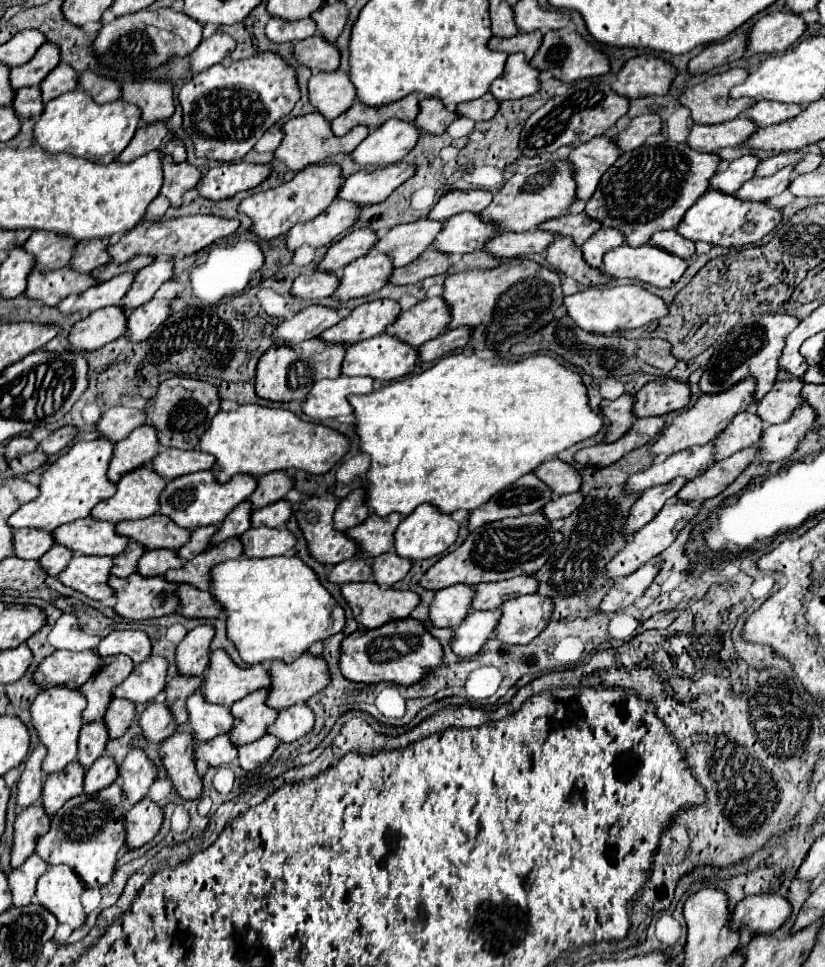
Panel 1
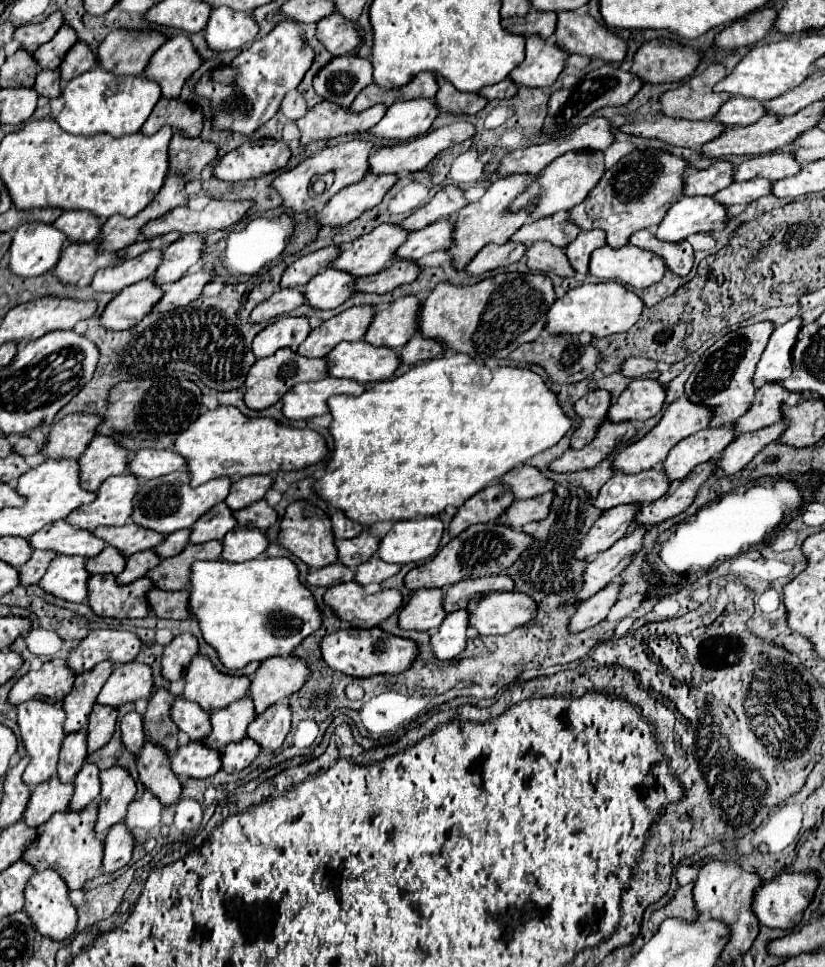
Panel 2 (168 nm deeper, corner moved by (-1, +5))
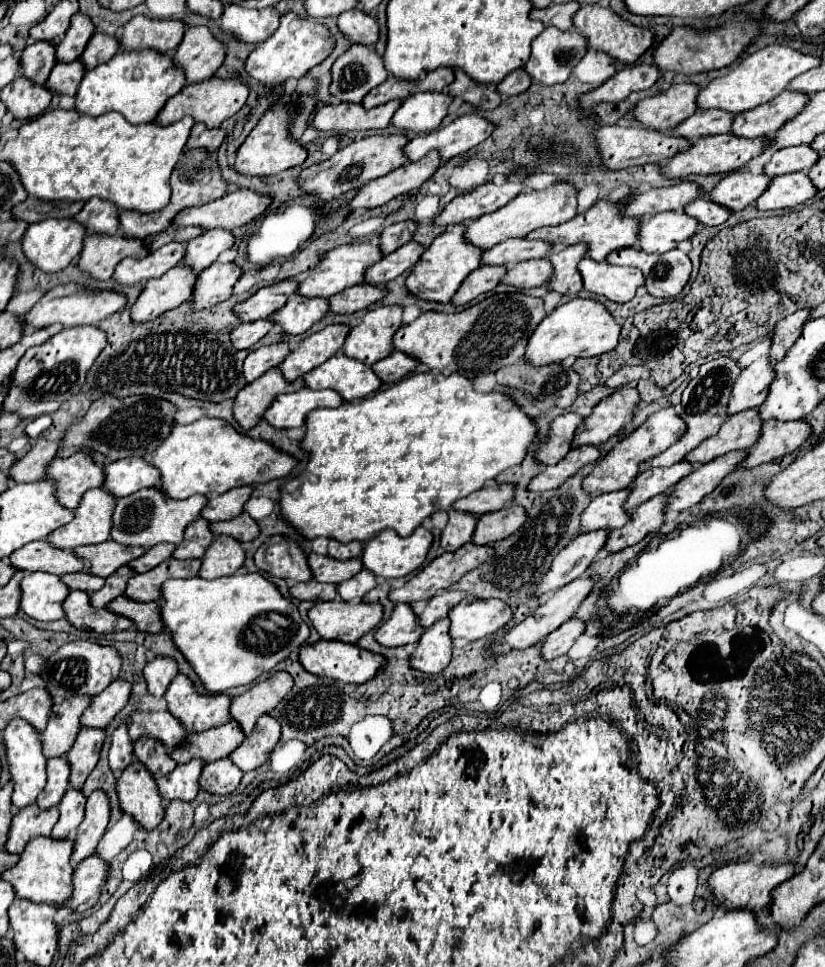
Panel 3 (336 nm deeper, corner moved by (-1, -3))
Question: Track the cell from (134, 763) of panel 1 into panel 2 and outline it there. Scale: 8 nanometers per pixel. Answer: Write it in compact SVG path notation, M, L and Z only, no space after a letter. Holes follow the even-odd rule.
M119 766L101 770L99 778L101 778L101 794L97 800L97 808L99 808L99 816L95 822L97 834L109 830L117 822L121 822L121 818L127 812L129 802L135 796L135 790L137 790L129 772Z

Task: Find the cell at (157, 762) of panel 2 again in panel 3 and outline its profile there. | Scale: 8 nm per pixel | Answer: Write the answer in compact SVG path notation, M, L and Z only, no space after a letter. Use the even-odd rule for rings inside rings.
M131 762L117 780L119 804L125 814L131 814L143 828L153 830L165 818L165 802L157 790L157 780L145 766Z

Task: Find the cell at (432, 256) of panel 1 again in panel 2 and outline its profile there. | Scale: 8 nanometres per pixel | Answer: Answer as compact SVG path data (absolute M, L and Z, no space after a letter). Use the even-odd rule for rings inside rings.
M393 260L385 270L365 276L365 278L355 278L355 292L365 292L365 294L387 294L395 290L401 284L409 284L419 276L419 268L415 262L405 262L405 260Z

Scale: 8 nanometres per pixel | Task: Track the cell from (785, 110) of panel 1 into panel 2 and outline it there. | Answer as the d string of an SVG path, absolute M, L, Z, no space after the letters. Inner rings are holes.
M729 98L715 114L715 120L721 122L725 128L749 126L765 116L765 110L761 110L761 106L763 102L753 102L751 98Z

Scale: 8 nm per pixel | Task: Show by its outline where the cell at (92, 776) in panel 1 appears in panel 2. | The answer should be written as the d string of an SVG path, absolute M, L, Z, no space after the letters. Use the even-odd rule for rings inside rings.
M85 762L79 774L75 776L75 792L69 802L67 810L83 810L91 802L95 802L97 794L101 792L101 782L99 782L99 768L95 764Z

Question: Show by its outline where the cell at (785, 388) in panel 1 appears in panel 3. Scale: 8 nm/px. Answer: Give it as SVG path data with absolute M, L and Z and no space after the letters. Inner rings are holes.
M749 408L741 414L733 414L727 418L727 422L721 426L721 430L713 438L705 440L685 458L689 462L705 464L727 452L751 448L753 442L757 442L757 434L761 434L761 426L763 422L761 418L757 418L757 408Z

